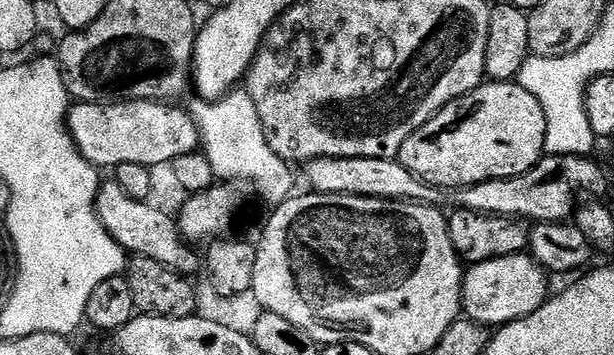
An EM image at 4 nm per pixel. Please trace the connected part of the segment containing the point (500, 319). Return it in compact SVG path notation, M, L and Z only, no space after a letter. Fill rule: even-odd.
M526 253L474 263L463 275L462 313L488 328L507 326L537 312L548 297L548 275Z

